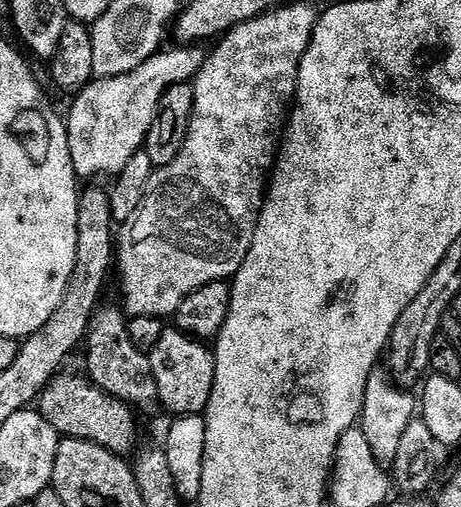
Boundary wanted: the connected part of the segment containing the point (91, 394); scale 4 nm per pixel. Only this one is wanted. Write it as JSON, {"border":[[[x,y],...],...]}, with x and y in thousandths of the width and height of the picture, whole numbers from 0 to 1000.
{"border":[[[150,732],[128,736],[100,759],[100,769],[78,793],[78,807],[137,864],[163,862],[197,870],[258,897],[289,895],[302,876],[302,824],[282,801],[202,759],[184,740],[167,744]]]}

